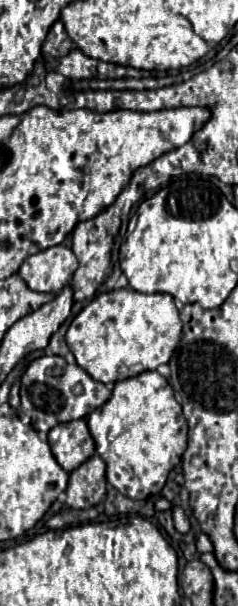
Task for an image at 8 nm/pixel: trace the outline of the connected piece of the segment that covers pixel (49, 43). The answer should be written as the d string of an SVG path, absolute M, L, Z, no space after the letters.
M56 21L48 31L48 37L42 45L42 51L52 55L52 57L64 57L72 47L74 47L74 43L70 41L68 33L64 31L62 21Z

